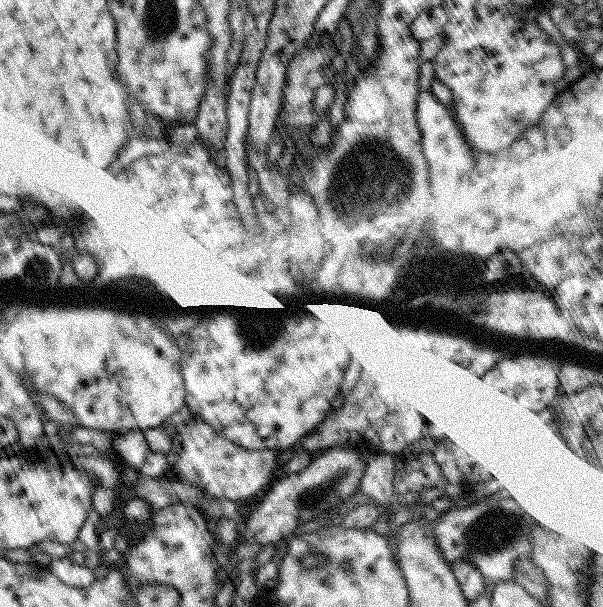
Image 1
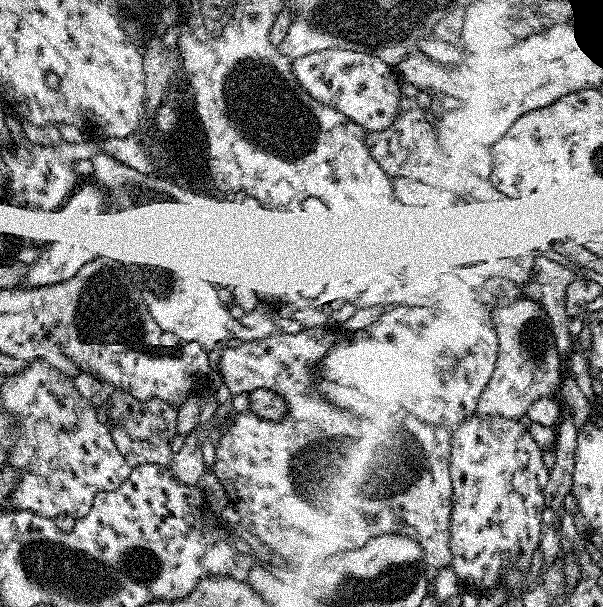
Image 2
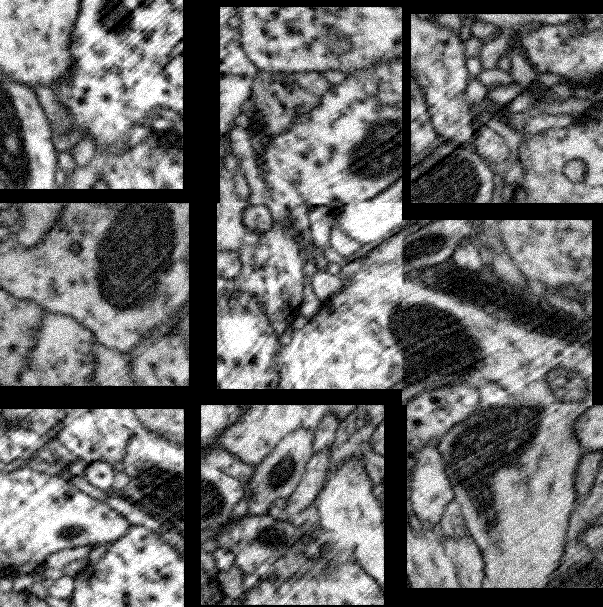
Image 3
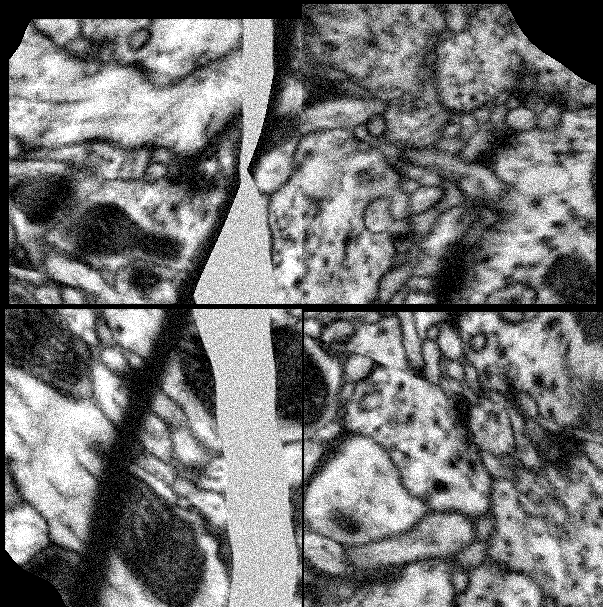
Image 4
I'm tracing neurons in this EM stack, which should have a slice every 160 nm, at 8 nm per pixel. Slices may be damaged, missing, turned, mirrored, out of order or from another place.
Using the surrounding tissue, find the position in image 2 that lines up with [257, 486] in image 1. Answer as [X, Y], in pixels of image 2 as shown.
[532, 307]

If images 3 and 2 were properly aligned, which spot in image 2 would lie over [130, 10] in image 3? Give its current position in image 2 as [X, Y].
[145, 555]

